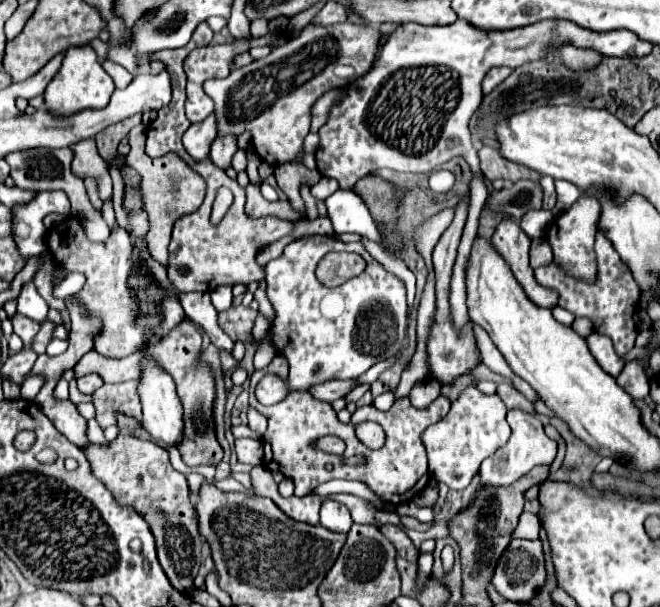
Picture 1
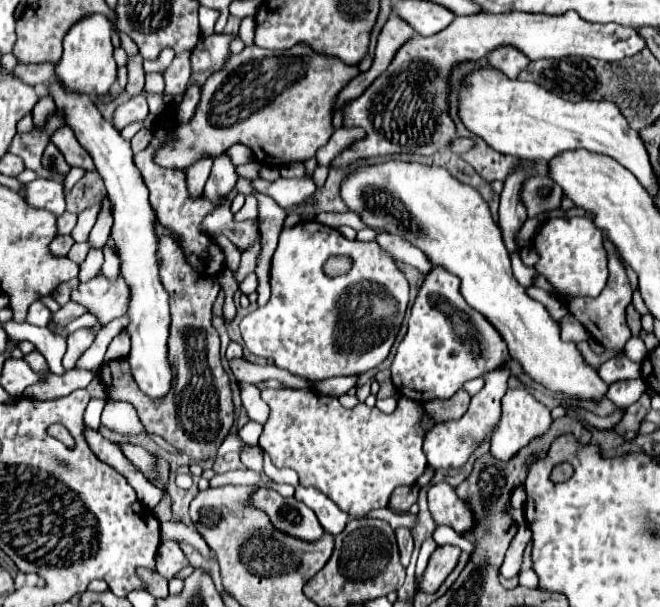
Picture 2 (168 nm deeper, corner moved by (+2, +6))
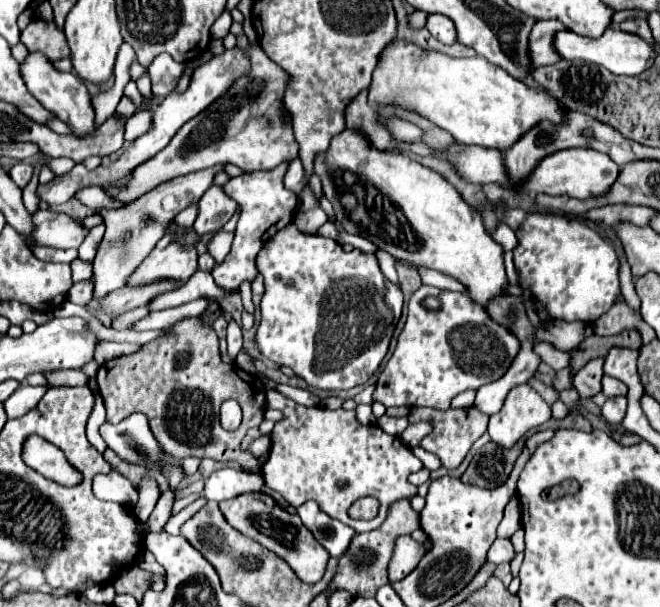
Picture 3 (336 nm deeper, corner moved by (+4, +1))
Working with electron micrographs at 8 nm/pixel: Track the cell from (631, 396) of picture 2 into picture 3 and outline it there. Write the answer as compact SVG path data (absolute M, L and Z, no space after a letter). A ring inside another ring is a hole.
M626 397L608 399L602 407L602 415L610 425L620 425L624 419L624 411L626 411Z

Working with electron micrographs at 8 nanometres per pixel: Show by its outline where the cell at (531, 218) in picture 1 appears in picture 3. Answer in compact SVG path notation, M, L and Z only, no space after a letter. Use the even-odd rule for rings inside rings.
M502 223L502 225L492 233L492 239L494 239L498 245L502 245L504 251L512 251L512 249L518 245L518 239L516 239L514 231L512 231L506 223Z

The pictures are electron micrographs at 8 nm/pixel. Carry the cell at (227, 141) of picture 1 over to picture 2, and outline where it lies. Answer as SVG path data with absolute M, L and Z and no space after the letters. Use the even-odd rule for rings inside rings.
M226 152L218 154L218 158L214 158L210 178L204 186L204 196L210 198L212 202L218 202L222 196L232 192L236 180L238 180L238 174L236 174L236 168L230 162L230 156Z

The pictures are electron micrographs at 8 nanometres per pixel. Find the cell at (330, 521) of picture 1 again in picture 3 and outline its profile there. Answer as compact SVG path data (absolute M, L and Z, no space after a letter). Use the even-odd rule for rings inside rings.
M308 501L296 509L302 523L312 531L314 539L330 553L330 557L340 559L348 549L348 543L356 535L356 531L332 517L328 517L316 503Z

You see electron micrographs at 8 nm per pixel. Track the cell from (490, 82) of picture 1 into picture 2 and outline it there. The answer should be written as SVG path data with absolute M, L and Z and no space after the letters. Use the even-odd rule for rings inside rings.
M502 46L502 48L488 54L488 66L506 74L508 78L516 78L516 74L520 70L524 70L528 66L528 62L530 60L522 52L514 50L510 46L506 46L506 48Z

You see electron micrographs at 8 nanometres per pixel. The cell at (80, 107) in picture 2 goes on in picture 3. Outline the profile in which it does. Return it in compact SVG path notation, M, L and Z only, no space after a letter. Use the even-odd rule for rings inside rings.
M30 53L20 63L20 75L22 75L28 91L40 103L44 103L44 107L48 111L52 111L60 121L64 121L74 131L76 137L86 137L86 135L94 133L94 109L92 109L92 103L90 103L90 93L88 93L86 85L76 75L56 71L52 61L48 61L40 53Z

